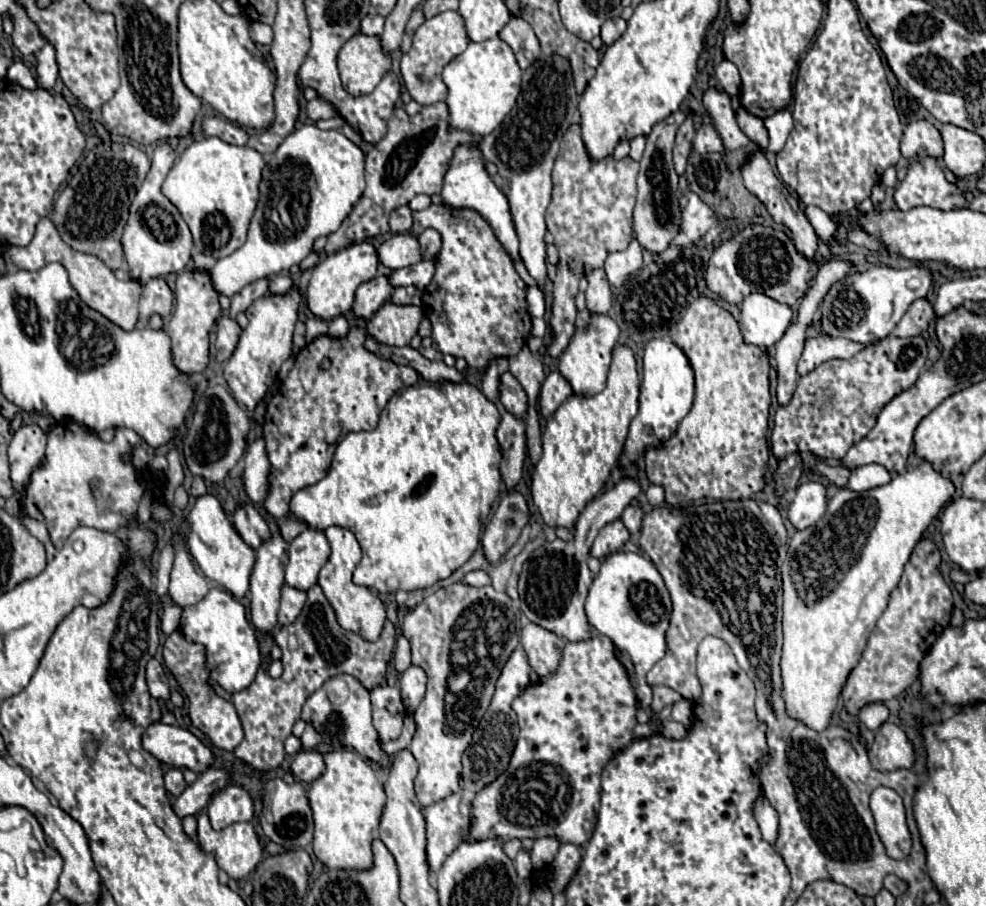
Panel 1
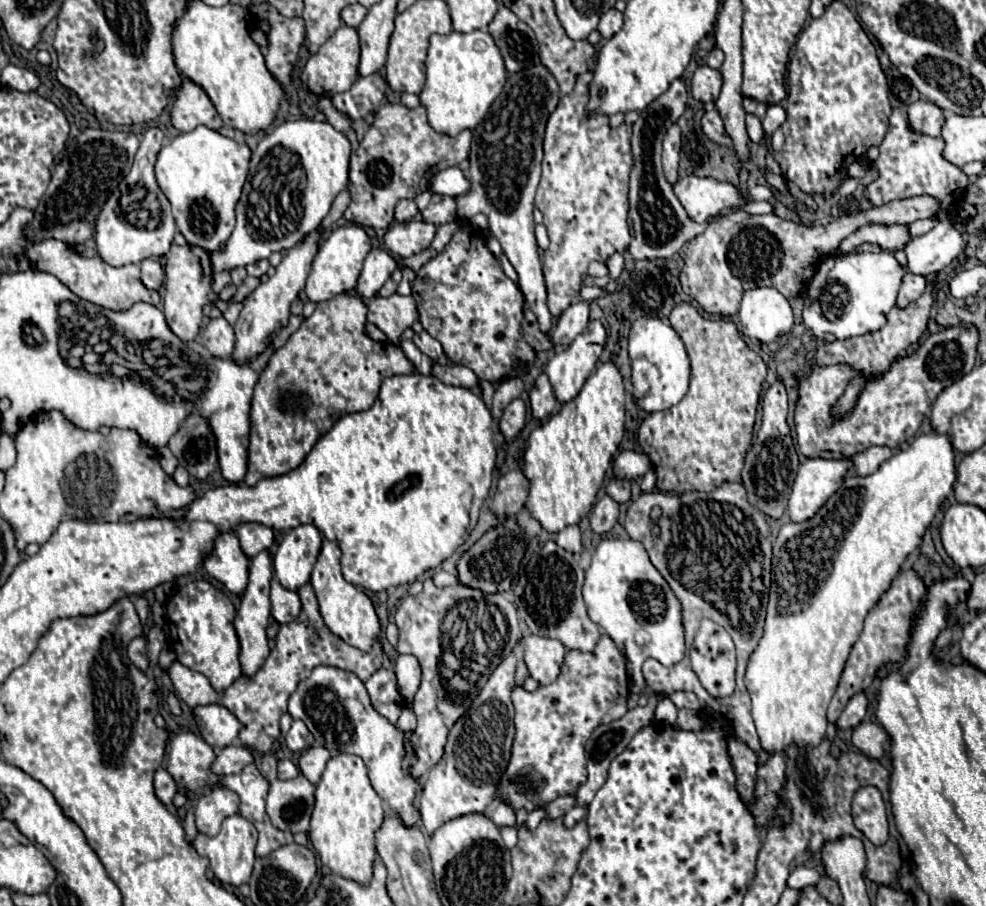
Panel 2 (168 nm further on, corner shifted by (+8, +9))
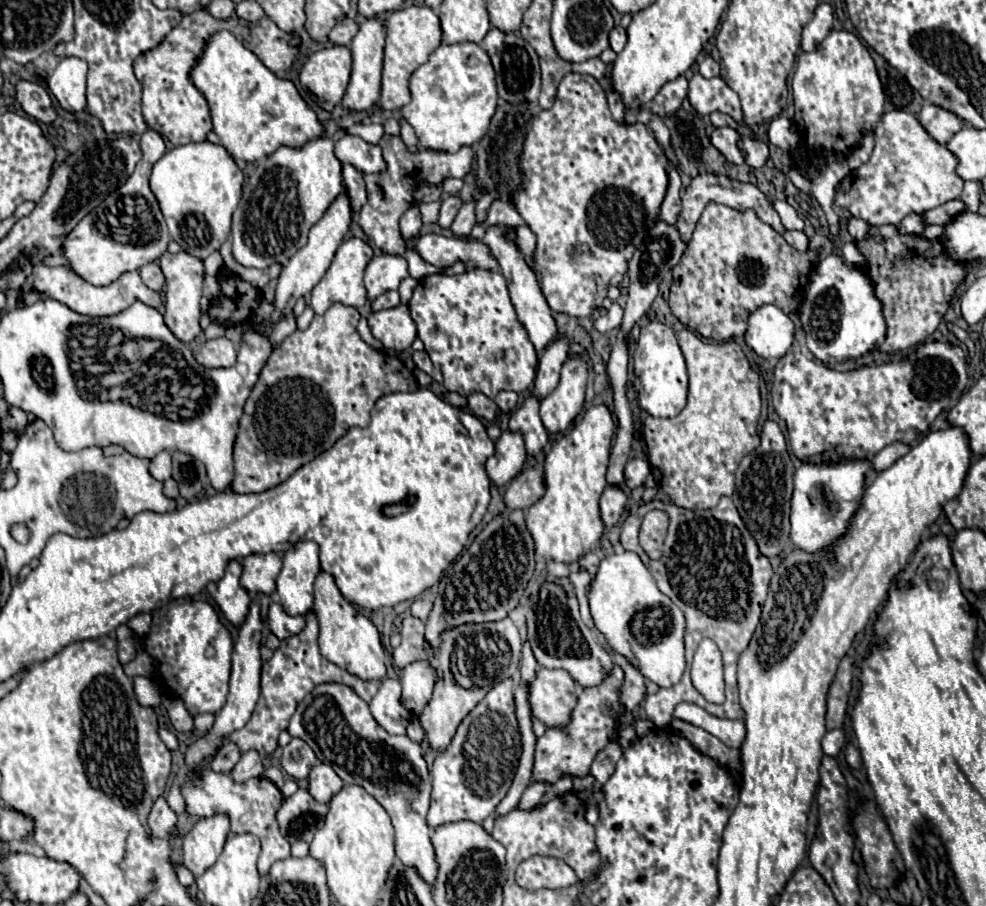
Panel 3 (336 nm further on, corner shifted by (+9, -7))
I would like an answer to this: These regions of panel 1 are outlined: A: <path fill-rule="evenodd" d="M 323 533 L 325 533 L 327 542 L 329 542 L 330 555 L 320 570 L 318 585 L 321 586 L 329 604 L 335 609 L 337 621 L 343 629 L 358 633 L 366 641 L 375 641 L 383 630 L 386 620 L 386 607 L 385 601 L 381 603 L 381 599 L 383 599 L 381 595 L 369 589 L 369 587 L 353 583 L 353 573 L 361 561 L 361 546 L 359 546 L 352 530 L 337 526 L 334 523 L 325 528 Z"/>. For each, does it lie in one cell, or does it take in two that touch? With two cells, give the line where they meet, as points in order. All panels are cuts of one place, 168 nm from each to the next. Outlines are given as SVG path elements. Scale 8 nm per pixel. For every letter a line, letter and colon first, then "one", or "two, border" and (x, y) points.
A: one

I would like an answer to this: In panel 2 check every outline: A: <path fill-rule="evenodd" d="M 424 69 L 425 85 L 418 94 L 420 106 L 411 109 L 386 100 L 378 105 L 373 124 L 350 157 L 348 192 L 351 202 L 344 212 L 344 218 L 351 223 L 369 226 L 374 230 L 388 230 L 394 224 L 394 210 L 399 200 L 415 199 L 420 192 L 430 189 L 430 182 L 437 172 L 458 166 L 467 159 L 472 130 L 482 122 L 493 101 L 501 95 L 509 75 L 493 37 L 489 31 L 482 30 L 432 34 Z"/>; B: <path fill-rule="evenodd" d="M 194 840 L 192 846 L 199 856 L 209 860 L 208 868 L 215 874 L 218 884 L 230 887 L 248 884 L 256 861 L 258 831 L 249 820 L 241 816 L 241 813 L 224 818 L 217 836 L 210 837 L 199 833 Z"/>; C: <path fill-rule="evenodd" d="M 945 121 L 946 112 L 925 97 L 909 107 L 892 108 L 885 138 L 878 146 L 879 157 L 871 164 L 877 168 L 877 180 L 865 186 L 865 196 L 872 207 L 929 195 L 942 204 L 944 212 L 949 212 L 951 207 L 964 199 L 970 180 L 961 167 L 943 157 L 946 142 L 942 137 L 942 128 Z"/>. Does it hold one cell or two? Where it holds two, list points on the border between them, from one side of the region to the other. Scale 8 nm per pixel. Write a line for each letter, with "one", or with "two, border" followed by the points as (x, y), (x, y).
A: two, border (420, 106), (426, 111), (428, 123), (441, 133), (454, 136), (463, 129), (471, 131)
B: one
C: two, border (905, 108), (908, 122), (915, 130), (927, 135), (941, 135)

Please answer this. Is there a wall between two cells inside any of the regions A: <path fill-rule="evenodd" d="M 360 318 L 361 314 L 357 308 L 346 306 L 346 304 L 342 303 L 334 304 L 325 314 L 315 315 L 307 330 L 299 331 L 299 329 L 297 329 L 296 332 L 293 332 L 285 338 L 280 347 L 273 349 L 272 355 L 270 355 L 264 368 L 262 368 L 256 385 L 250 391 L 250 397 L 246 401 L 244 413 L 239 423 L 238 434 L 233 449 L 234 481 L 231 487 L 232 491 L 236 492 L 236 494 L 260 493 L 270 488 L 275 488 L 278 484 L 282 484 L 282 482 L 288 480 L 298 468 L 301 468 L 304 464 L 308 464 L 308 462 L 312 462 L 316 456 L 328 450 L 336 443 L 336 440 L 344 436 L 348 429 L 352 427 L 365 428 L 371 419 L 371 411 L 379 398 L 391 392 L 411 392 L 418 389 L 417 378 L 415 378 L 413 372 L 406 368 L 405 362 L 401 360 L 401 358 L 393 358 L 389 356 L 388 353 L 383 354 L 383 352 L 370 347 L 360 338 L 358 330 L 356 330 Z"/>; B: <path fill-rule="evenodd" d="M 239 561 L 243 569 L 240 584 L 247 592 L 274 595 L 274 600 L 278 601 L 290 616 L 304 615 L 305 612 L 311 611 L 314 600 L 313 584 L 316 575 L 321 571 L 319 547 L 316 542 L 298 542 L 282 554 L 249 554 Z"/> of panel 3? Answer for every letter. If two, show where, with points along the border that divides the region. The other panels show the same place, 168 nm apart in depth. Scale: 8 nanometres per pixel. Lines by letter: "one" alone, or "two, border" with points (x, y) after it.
A: one
B: two, border (281, 554), (281, 568), (275, 580), (274, 594)

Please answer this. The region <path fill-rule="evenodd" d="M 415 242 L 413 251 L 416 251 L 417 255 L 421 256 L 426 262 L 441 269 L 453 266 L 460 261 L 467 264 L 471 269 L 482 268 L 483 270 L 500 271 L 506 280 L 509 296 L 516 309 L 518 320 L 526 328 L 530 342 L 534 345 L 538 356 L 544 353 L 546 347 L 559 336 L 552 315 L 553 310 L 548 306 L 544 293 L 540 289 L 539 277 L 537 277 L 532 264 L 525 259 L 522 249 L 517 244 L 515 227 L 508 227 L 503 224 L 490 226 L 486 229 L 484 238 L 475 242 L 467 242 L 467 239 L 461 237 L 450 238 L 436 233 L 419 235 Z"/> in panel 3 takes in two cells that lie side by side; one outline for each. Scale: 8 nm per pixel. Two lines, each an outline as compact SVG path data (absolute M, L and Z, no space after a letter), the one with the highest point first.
M503 224L490 226L490 228L486 229L481 242L488 246L488 249L491 250L492 255L498 261L498 271L503 274L506 280L509 296L516 309L518 320L526 328L530 342L534 345L537 355L540 356L541 353L546 351L546 347L559 335L554 316L552 315L553 310L548 306L544 293L540 289L539 277L537 277L532 264L525 259L522 249L517 244L515 227L508 227Z
M431 233L417 237L413 251L433 266L445 269L456 262L464 262L471 269L497 271L498 261L492 255L488 246L481 241L467 242L461 237L446 237Z

